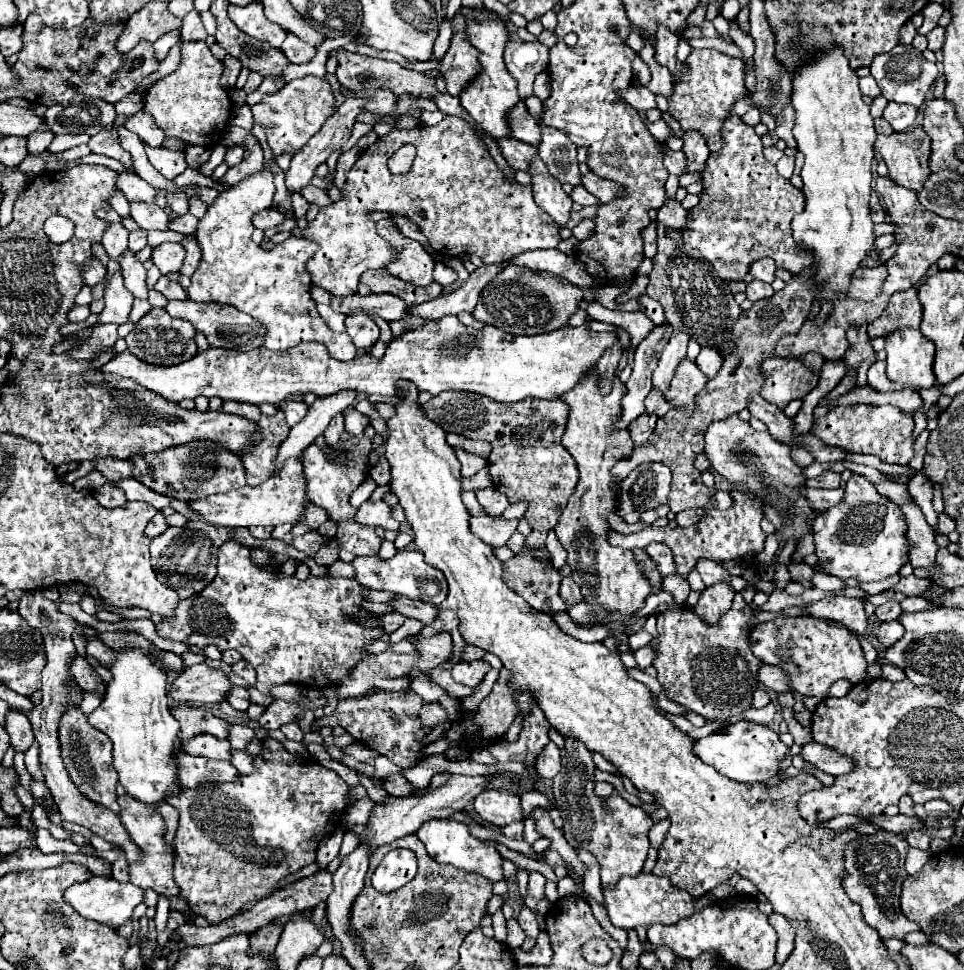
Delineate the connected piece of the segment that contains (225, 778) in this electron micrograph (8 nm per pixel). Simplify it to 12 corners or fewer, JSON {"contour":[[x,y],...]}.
{"contour":[[182,751],[182,787],[236,783],[242,775],[230,761],[192,757]]}

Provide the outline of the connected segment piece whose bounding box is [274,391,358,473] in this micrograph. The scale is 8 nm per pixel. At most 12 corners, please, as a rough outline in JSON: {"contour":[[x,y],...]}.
{"contour":[[356,391],[320,397],[280,443],[278,473],[288,457],[324,433],[330,419],[356,401]]}

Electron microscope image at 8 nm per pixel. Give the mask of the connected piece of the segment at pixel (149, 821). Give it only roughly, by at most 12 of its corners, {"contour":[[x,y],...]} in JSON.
{"contour":[[130,795],[118,797],[120,821],[146,859],[130,881],[176,897],[172,851],[160,815]]}

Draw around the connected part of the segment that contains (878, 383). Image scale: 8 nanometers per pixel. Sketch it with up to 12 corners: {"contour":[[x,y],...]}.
{"contour":[[876,361],[868,369],[868,385],[876,391],[896,391],[886,379],[886,361]]}

